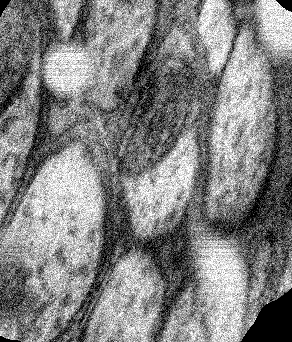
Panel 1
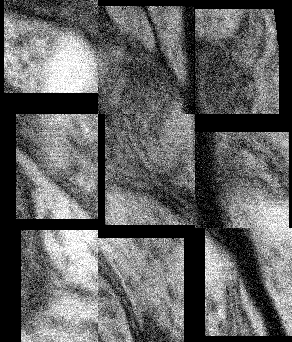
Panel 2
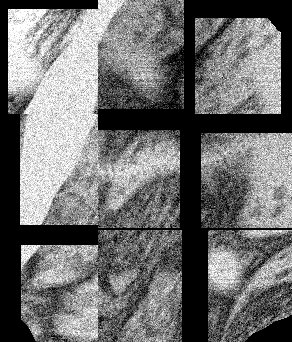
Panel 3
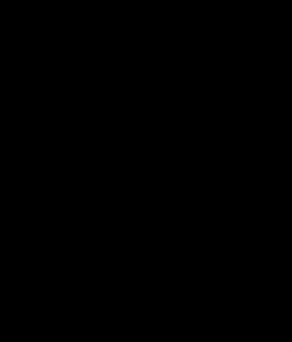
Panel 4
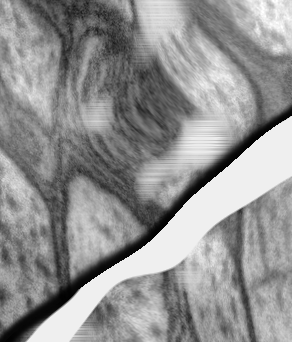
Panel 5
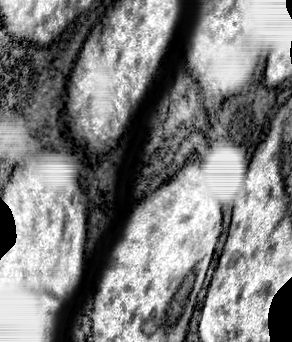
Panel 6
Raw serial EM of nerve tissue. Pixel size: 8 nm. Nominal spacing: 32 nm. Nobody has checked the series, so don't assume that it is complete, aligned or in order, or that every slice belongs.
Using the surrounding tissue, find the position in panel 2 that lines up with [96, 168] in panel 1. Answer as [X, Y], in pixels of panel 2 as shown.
[145, 193]

